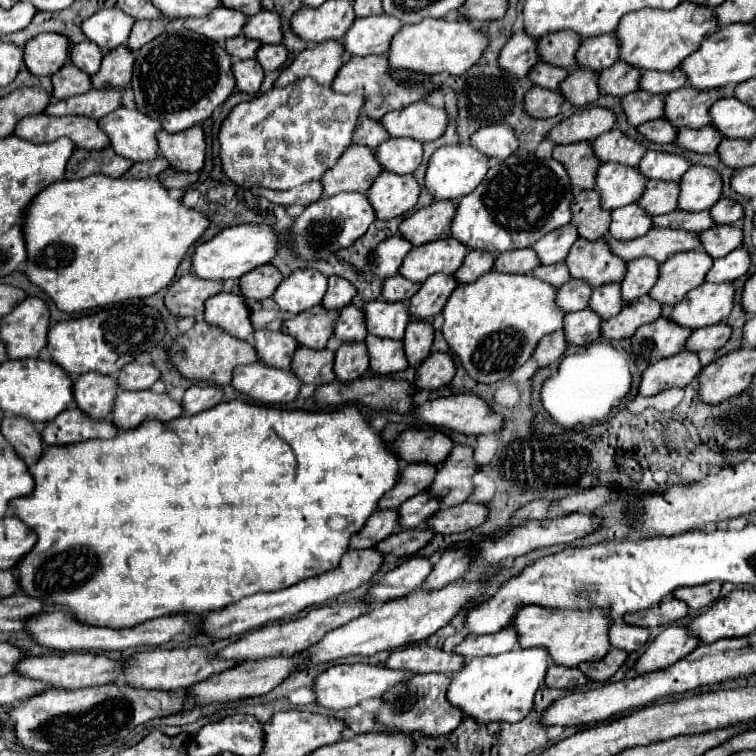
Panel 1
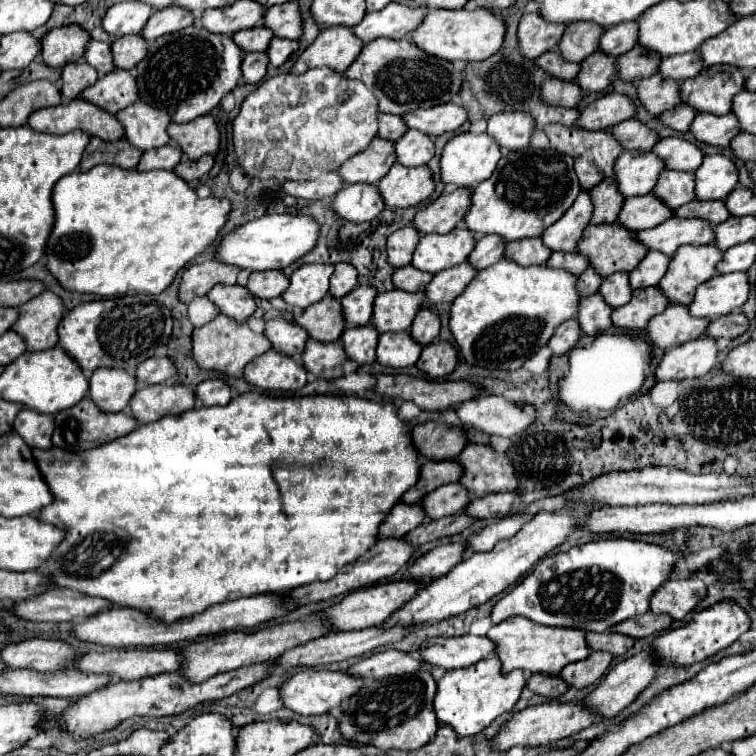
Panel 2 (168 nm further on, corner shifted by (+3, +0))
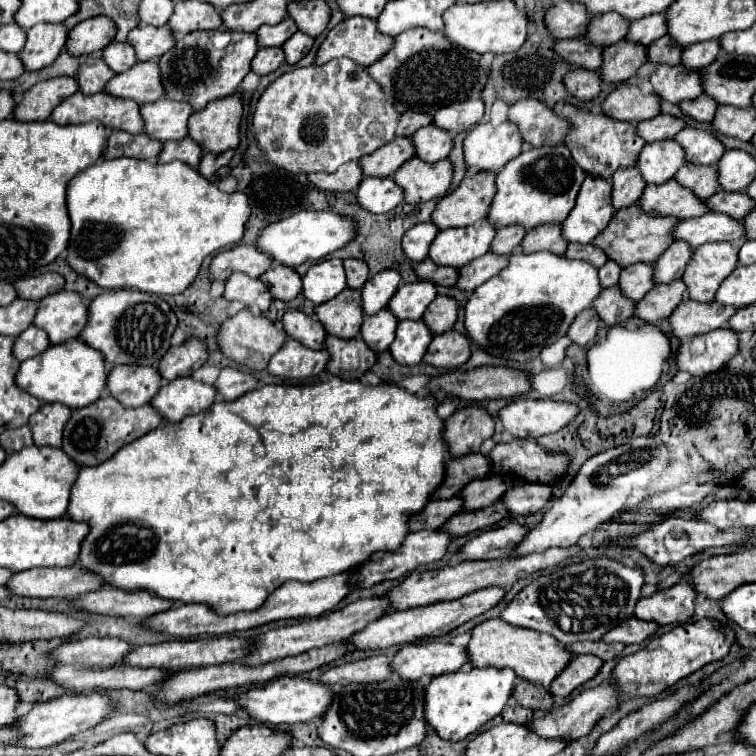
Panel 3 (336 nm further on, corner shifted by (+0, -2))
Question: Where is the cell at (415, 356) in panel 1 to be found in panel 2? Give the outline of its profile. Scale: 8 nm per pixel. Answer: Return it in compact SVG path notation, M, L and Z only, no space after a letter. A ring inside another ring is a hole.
M422 308L414 322L412 322L412 328L410 328L410 336L414 340L418 340L418 344L426 346L426 344L432 344L436 340L440 332L440 320L438 316L430 310L430 308Z

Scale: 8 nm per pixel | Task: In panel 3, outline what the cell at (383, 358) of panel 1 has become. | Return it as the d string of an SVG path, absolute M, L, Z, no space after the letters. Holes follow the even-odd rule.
M401 320L397 326L395 340L391 344L391 354L399 364L419 364L427 352L433 332L421 320Z

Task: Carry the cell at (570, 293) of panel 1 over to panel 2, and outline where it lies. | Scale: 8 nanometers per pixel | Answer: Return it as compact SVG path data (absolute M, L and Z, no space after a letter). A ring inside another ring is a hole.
M586 268L580 276L578 276L578 280L576 280L576 290L578 290L578 294L582 296L582 298L586 298L586 296L590 296L592 292L596 292L598 290L598 284L602 282L602 278L592 270L592 268Z

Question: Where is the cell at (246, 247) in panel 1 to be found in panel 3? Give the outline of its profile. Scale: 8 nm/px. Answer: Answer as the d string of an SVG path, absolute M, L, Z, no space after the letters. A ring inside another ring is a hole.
M303 210L281 222L275 222L273 226L267 226L265 234L257 238L257 244L265 252L269 252L273 260L295 268L307 260L317 262L327 258L341 246L347 246L355 238L355 234L357 234L357 222L351 216L341 216L331 210Z

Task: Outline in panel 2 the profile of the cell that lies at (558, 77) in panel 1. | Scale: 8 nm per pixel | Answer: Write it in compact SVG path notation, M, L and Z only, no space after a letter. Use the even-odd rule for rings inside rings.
M556 50L552 52L546 52L542 56L538 56L538 60L534 60L538 68L542 68L548 76L554 76L558 80L574 80L574 76L578 74L580 70L580 64L570 64L570 62L564 62Z

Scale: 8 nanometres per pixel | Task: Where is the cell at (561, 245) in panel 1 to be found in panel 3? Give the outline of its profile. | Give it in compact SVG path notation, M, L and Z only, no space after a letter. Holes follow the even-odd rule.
M587 176L579 190L575 208L563 222L563 236L569 242L589 244L605 230L613 214L615 208L611 204L611 182Z

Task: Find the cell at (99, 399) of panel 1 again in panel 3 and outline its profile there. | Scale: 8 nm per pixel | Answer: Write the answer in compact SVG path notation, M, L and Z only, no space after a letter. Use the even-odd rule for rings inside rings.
M123 364L115 366L107 378L107 390L123 404L123 406L143 406L153 400L159 392L163 378L153 366L135 366Z

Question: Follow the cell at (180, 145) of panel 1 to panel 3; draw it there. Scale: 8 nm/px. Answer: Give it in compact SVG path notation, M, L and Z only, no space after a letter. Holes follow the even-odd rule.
M235 92L227 98L217 98L201 112L189 118L189 136L197 140L205 152L221 154L229 148L237 148L239 126L243 116L243 96Z

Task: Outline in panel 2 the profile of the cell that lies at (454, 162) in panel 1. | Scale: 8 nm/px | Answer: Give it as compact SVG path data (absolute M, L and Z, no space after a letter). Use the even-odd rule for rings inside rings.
M468 132L458 134L452 140L448 140L444 150L442 150L440 180L444 184L452 184L458 188L474 188L492 176L500 156L502 154L500 154L498 144L494 144L494 140L490 140L490 136L486 136L486 132L482 132L482 134L468 134Z

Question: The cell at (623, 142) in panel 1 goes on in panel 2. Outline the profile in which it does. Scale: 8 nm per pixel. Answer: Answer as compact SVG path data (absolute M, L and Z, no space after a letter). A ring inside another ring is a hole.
M634 118L614 126L610 132L624 150L644 150L646 152L646 150L652 150L652 146L658 142L656 132L652 132L650 128L646 128Z

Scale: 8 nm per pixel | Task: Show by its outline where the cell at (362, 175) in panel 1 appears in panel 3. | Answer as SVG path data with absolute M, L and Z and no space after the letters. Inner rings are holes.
M395 138L393 142L377 148L373 154L361 158L361 168L365 170L365 176L391 176L395 174L403 162L415 156L411 138Z

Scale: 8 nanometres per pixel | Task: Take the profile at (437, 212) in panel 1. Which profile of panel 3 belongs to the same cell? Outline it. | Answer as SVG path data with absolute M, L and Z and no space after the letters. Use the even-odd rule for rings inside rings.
M469 172L457 190L443 196L433 212L433 222L445 228L469 226L487 218L489 206L497 192L495 172Z

